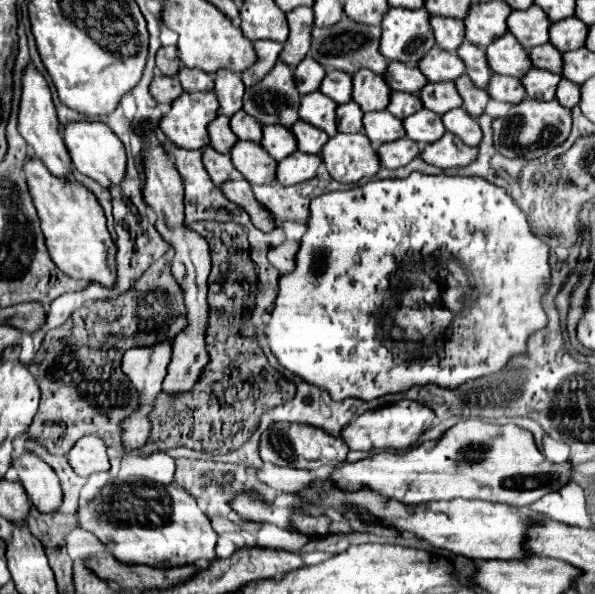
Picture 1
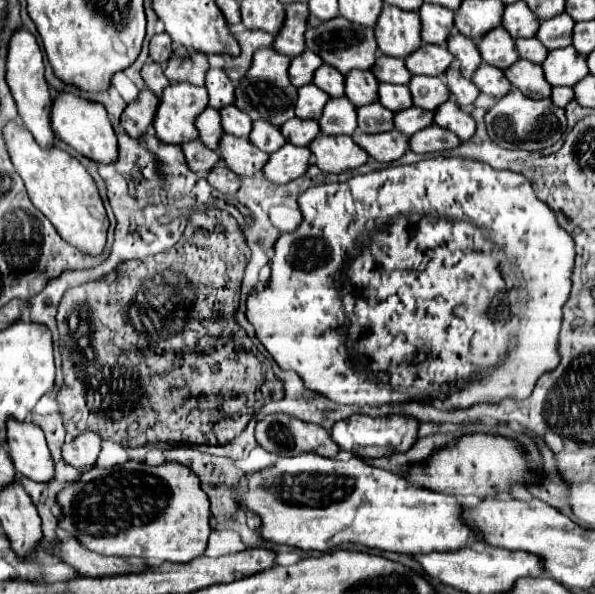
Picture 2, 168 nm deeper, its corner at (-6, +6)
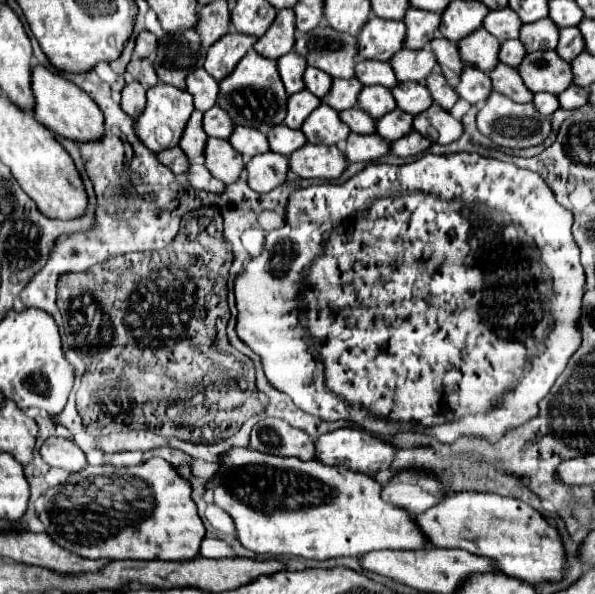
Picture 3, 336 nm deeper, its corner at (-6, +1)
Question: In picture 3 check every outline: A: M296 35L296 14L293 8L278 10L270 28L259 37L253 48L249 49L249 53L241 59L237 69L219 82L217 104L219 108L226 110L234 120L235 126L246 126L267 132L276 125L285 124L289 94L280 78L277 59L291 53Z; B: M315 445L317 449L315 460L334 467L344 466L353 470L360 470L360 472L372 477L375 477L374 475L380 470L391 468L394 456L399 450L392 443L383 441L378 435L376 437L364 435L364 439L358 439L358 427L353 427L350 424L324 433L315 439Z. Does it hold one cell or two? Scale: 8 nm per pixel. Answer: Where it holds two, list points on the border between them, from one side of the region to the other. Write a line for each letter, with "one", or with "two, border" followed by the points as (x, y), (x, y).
A: two, border (252, 48), (267, 58), (276, 59)
B: one

